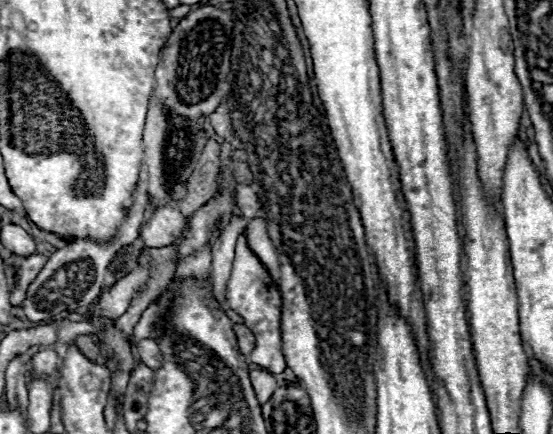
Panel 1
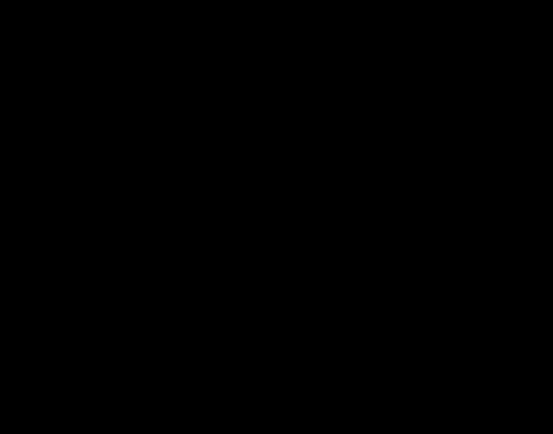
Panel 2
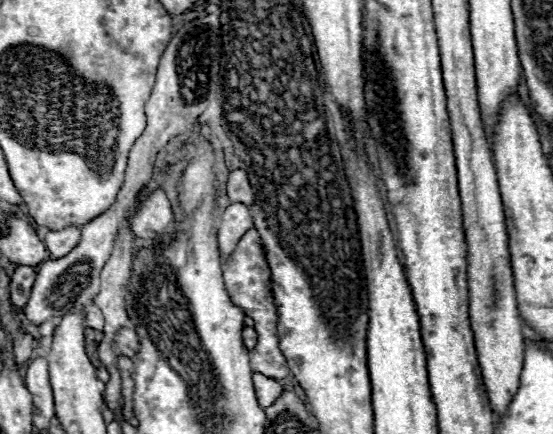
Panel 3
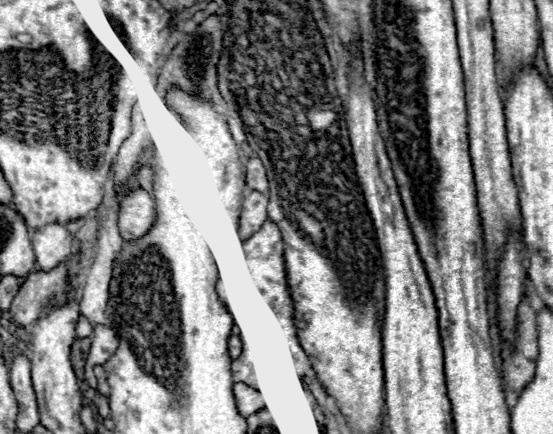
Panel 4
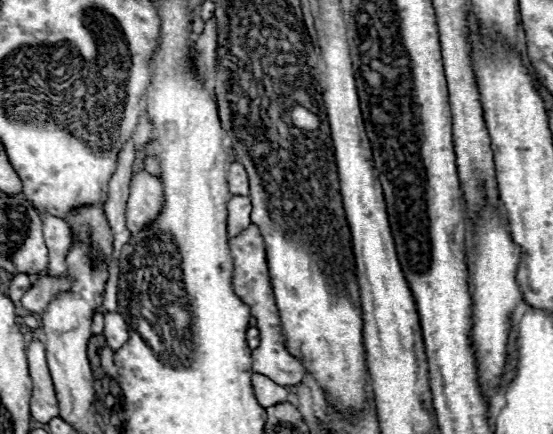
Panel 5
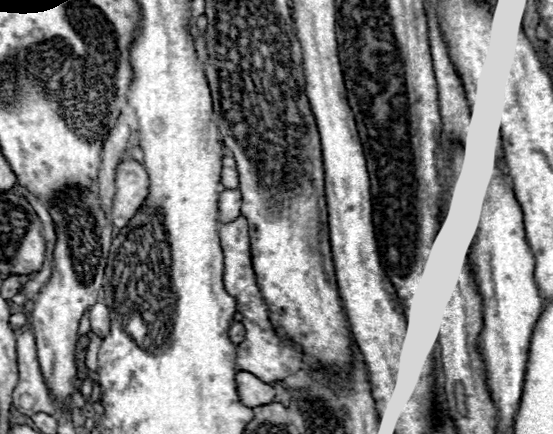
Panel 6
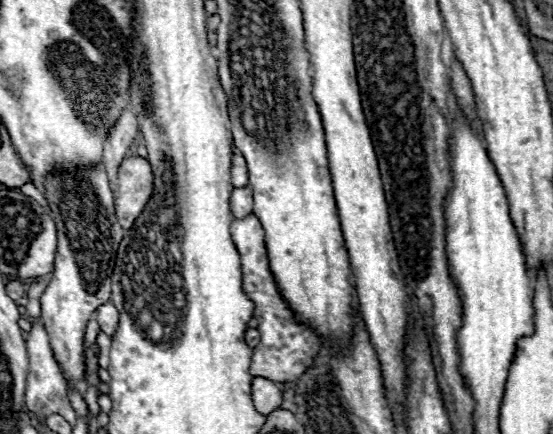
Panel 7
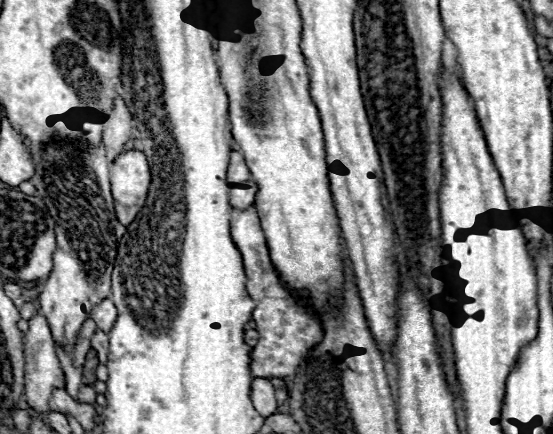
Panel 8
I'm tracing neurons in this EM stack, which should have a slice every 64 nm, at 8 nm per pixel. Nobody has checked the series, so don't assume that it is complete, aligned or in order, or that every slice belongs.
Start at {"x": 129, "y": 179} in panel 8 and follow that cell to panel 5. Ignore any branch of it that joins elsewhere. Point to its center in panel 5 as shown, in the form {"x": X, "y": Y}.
{"x": 146, "y": 200}

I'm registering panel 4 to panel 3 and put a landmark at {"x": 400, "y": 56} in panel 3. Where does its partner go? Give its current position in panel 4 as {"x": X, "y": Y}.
{"x": 418, "y": 48}

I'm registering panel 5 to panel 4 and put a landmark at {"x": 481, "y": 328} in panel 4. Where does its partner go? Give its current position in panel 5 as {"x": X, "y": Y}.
{"x": 465, "y": 336}

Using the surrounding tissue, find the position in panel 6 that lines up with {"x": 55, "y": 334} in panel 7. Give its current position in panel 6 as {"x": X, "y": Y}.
{"x": 45, "y": 331}

